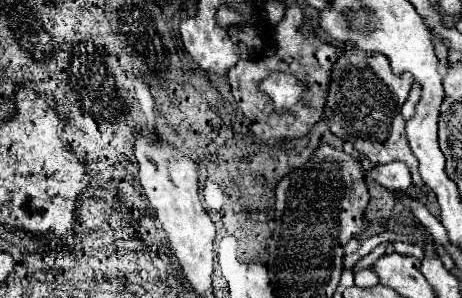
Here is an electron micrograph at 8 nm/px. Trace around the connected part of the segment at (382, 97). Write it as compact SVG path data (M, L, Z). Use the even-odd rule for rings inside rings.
M344 50L330 70L324 118L334 136L352 142L354 150L364 154L372 164L386 164L392 160L404 162L412 172L413 184L422 188L424 182L419 174L418 160L408 148L408 140L404 136L404 118L400 114L410 88L412 74L392 74L384 56L364 50ZM366 70L372 72L372 76L366 76Z

